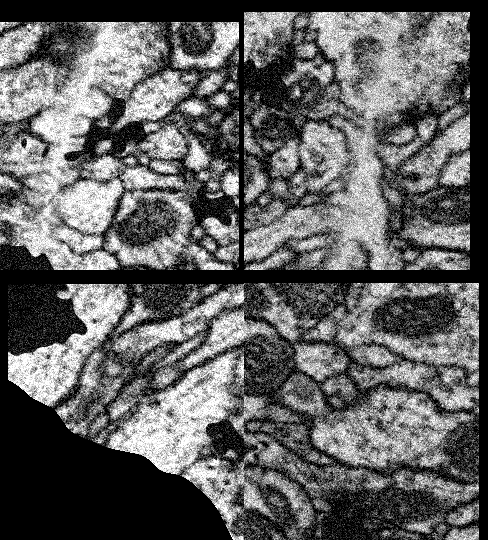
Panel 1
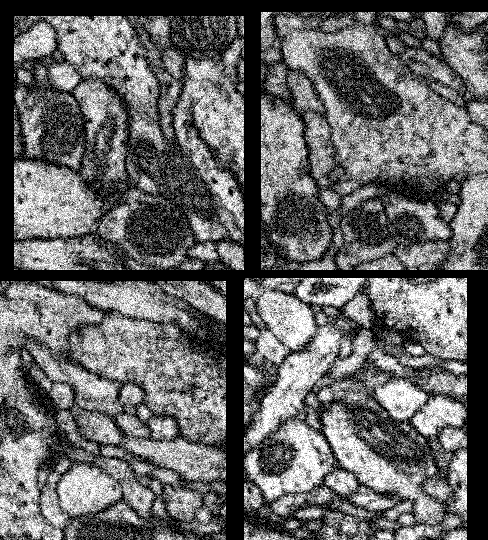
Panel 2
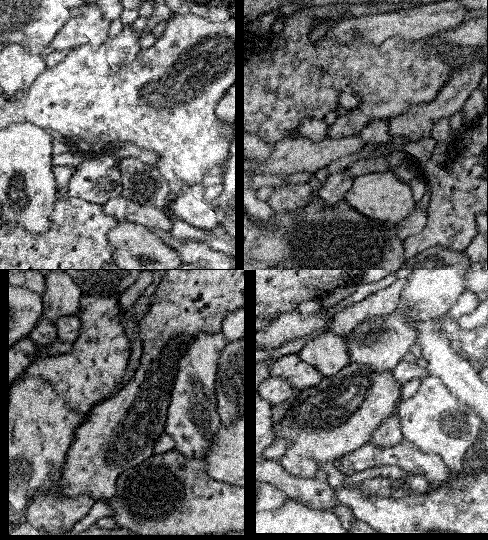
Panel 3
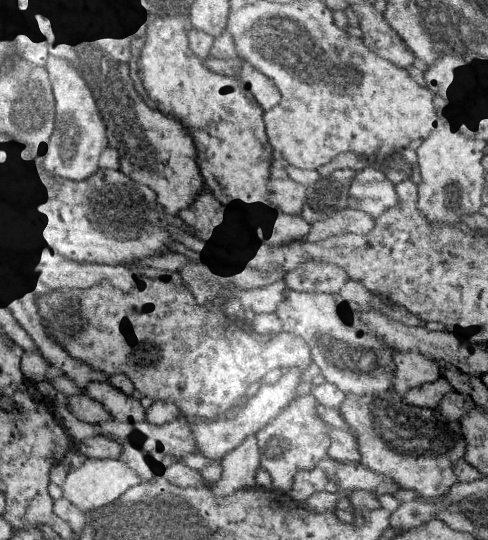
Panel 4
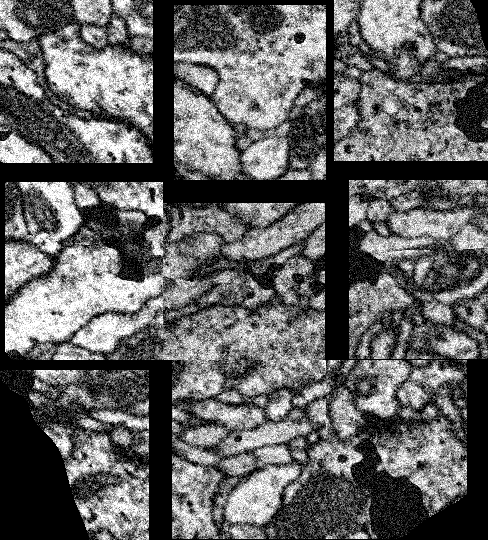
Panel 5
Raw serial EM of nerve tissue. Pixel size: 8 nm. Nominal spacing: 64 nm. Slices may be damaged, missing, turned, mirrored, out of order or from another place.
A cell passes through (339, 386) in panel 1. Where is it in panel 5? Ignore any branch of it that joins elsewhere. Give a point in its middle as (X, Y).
(97, 36)

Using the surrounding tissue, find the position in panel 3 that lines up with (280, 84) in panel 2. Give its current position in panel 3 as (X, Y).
(38, 345)

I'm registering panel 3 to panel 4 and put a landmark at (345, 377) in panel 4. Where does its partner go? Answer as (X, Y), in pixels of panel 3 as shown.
(388, 356)

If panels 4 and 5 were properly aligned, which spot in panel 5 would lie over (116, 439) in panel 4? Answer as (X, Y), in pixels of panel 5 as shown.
(252, 449)

